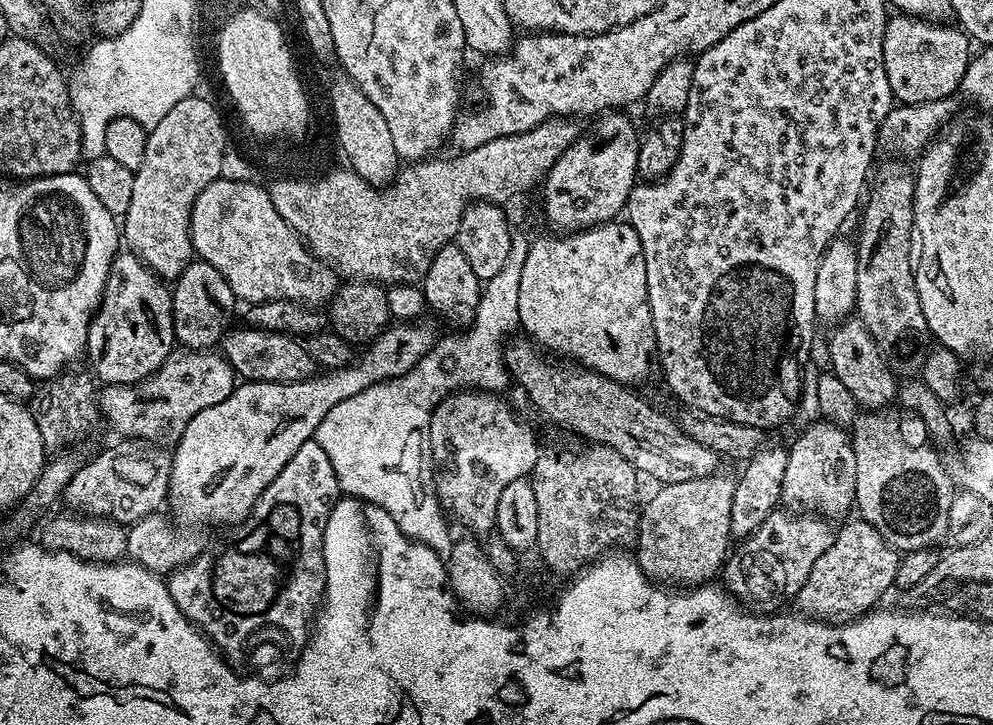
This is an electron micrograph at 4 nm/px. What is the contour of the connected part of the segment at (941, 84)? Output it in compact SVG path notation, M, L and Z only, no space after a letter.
M903 14L893 17L884 25L882 42L886 79L890 82L893 97L902 104L925 104L957 95L970 59L968 33L948 22L921 20L919 16Z

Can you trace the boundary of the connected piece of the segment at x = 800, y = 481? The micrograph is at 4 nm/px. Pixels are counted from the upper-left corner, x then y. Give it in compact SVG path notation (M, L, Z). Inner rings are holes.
M823 418L807 425L804 433L788 448L786 474L782 478L780 504L788 510L799 510L804 514L819 514L824 518L832 516L847 517L848 507L855 505L855 452L852 449L852 437L841 425Z

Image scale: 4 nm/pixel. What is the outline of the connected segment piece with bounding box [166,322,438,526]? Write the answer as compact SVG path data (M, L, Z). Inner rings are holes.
M424 322L393 323L385 328L382 335L367 345L365 352L368 353L365 356L361 355L347 368L328 370L309 380L301 380L298 384L257 380L240 382L230 394L230 398L218 402L218 406L206 406L206 410L194 414L194 418L190 418L179 433L180 441L172 452L172 473L166 501L167 507L169 509L172 507L171 515L188 526L204 526L200 524L239 526L251 514L252 507L256 505L266 486L270 486L270 482L274 482L274 478L282 474L286 462L290 462L290 458L298 454L298 446L315 437L322 418L326 418L326 414L330 414L330 410L334 410L338 402L358 395L371 384L391 380L393 376L401 376L414 368L419 368L422 358L438 339L438 332L430 325L420 323Z

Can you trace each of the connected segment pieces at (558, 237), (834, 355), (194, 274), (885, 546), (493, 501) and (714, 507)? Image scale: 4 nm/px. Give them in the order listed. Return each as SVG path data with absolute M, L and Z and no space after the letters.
M609 222L600 224L597 228L586 228L582 232L571 234L551 234L540 236L531 241L526 254L526 266L522 266L522 283L518 286L518 318L520 328L526 333L531 343L539 346L545 353L555 354L560 358L571 358L575 363L588 368L592 372L602 374L606 378L616 380L625 386L640 386L644 379L654 372L656 354L656 334L654 322L650 314L650 302L646 290L646 258L642 254L642 242L638 242L638 234L627 222Z
M849 318L837 323L833 328L836 329L833 330L832 336L827 337L830 371L846 385L846 390L850 390L850 394L854 394L861 409L887 409L887 404L897 399L898 379L896 380L895 374L888 369L889 361L880 345L858 318Z
M196 258L186 266L186 270L182 270L170 291L176 344L188 350L215 349L223 341L224 333L229 331L232 315L238 307L234 290L230 290L226 278L222 278L210 262Z
M861 518L850 521L845 521L846 524L835 531L832 544L821 554L817 562L814 562L814 567L810 570L810 578L806 578L802 590L798 590L794 601L795 607L800 607L797 609L809 618L827 620L828 623L847 623L871 611L886 590L895 585L897 566L900 565L899 552L891 547L870 523Z
M461 390L448 395L432 411L430 450L436 497L449 517L461 520L469 533L484 538L495 529L498 498L510 482L531 477L542 447L532 428L516 417L503 395Z
M720 475L660 484L649 500L647 497L634 537L634 559L649 580L661 586L699 586L717 579L734 540L730 530L730 506L736 489L733 477Z

